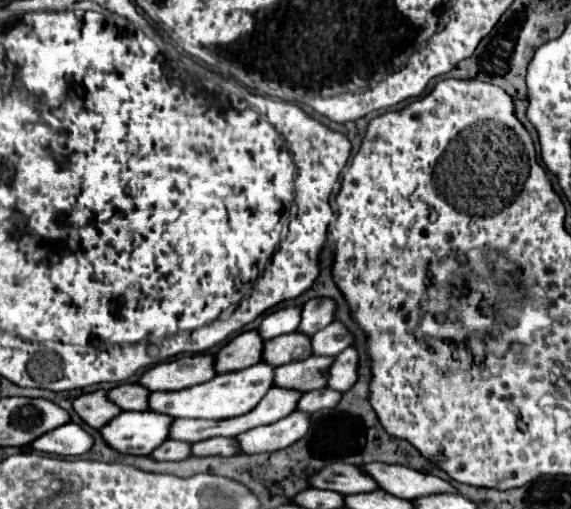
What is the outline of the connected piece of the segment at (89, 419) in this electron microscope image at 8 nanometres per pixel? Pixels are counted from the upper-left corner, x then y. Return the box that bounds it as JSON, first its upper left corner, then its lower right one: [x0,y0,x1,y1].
[74,390,122,428]

